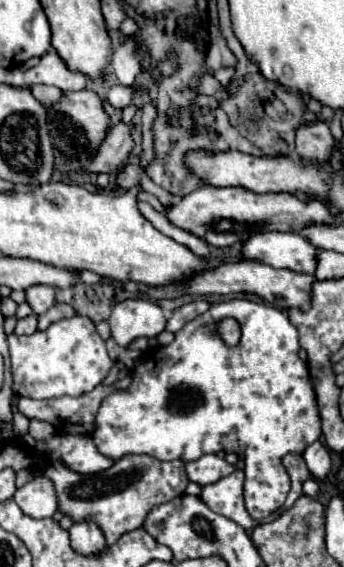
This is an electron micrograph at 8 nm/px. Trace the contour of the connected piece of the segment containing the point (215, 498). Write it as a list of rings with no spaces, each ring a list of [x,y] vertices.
[[[234,470],[230,476],[202,488],[200,498],[220,516],[234,520],[244,530],[256,528],[260,522],[250,518],[244,506],[244,472]]]

